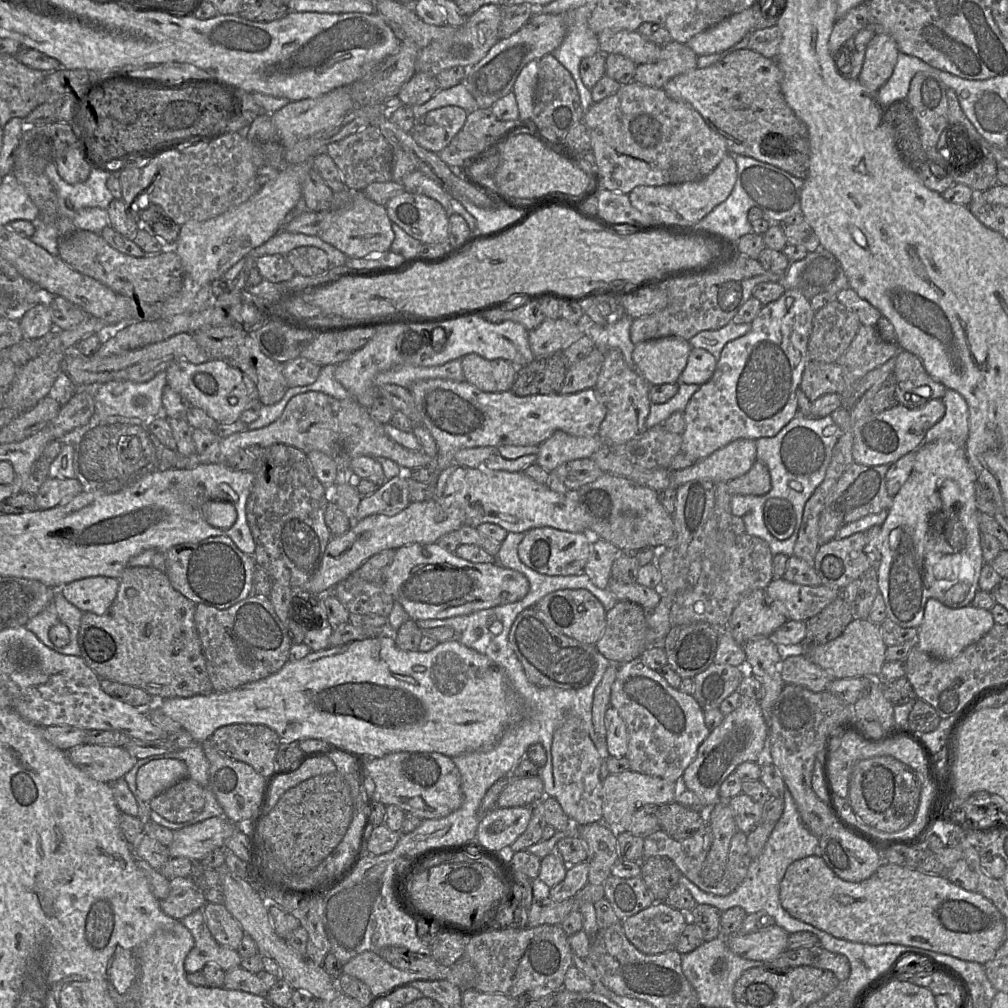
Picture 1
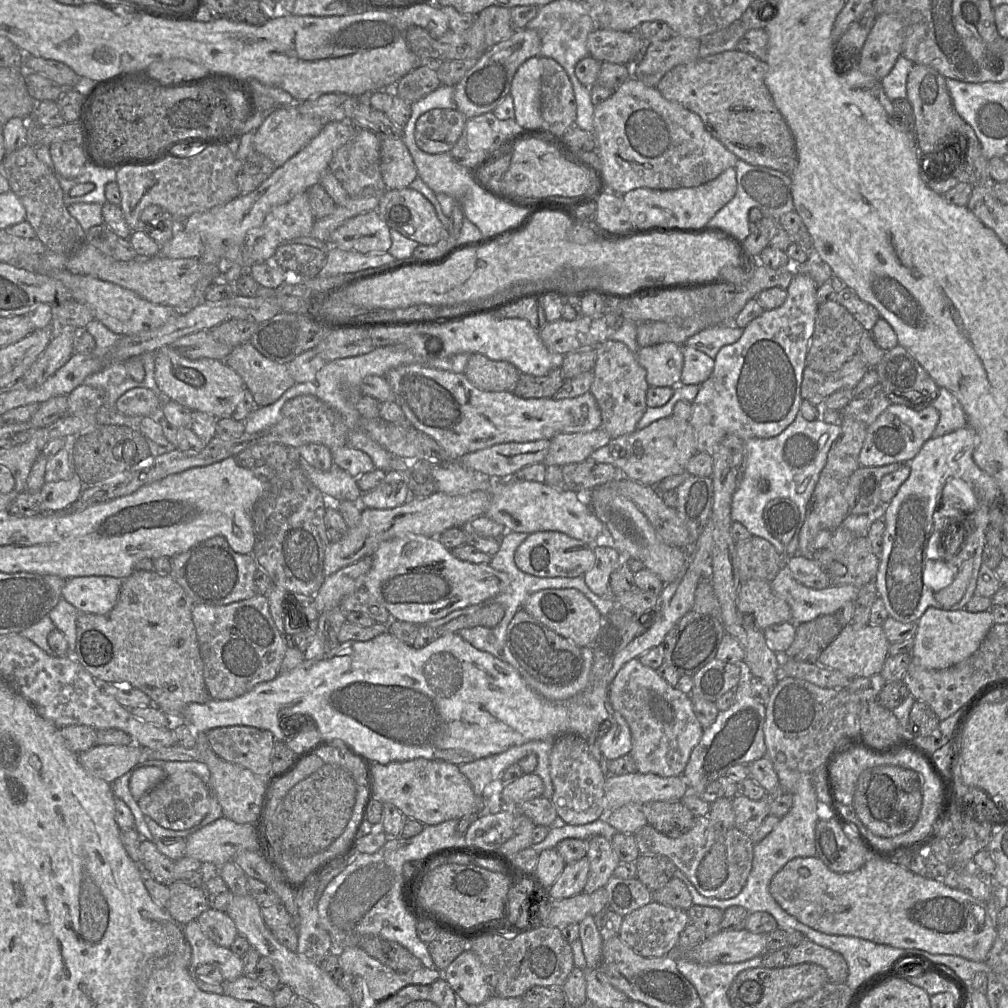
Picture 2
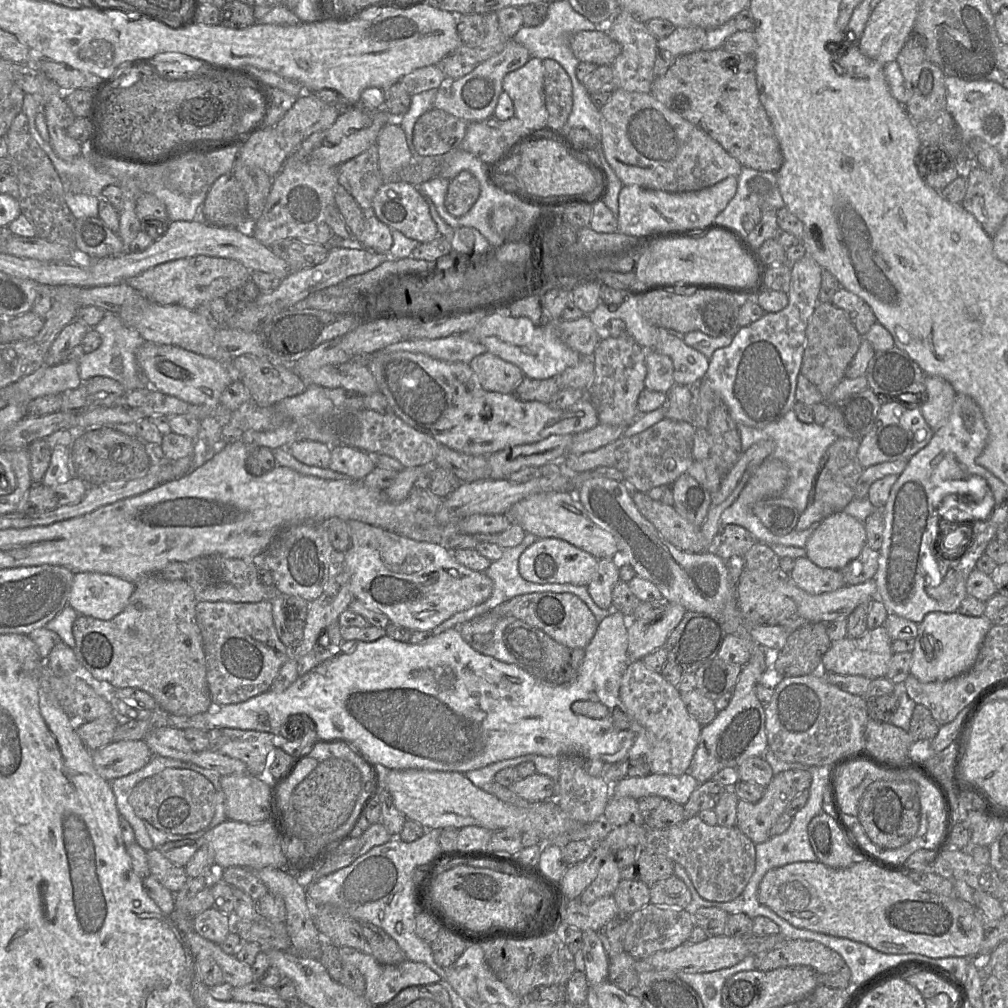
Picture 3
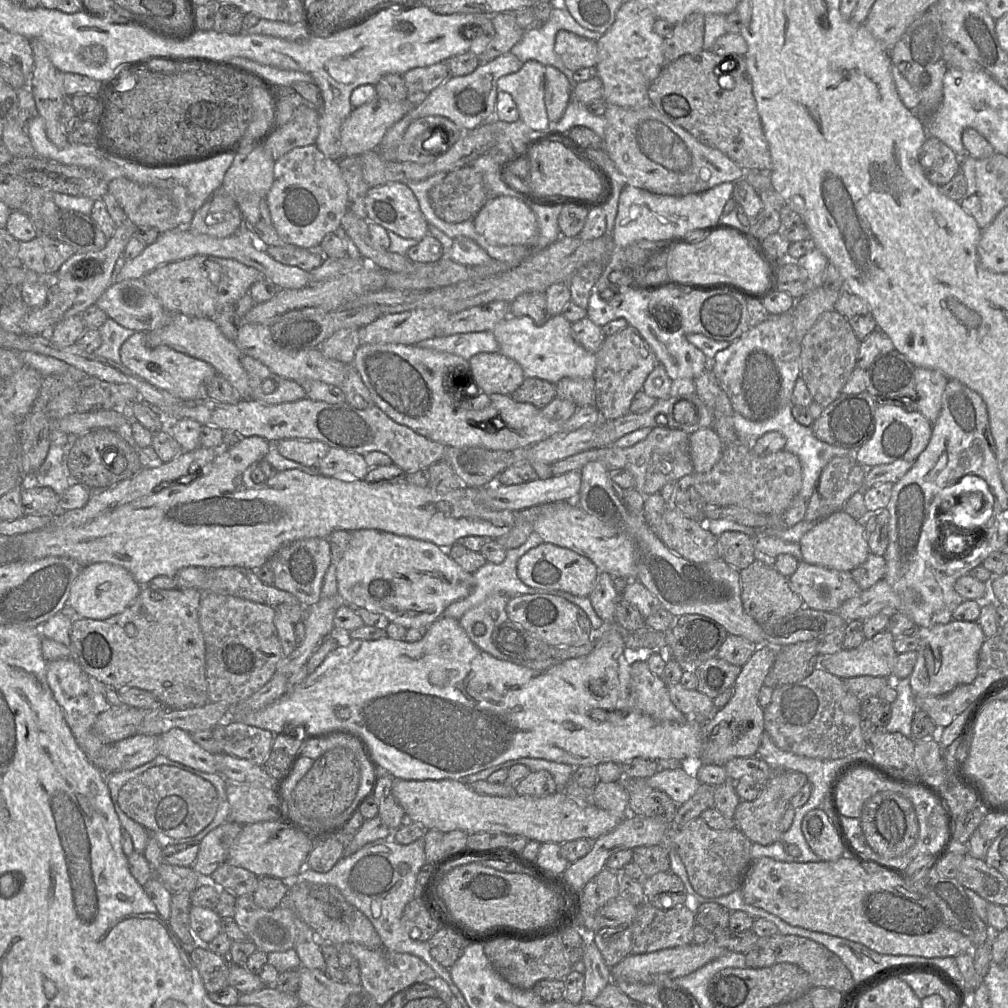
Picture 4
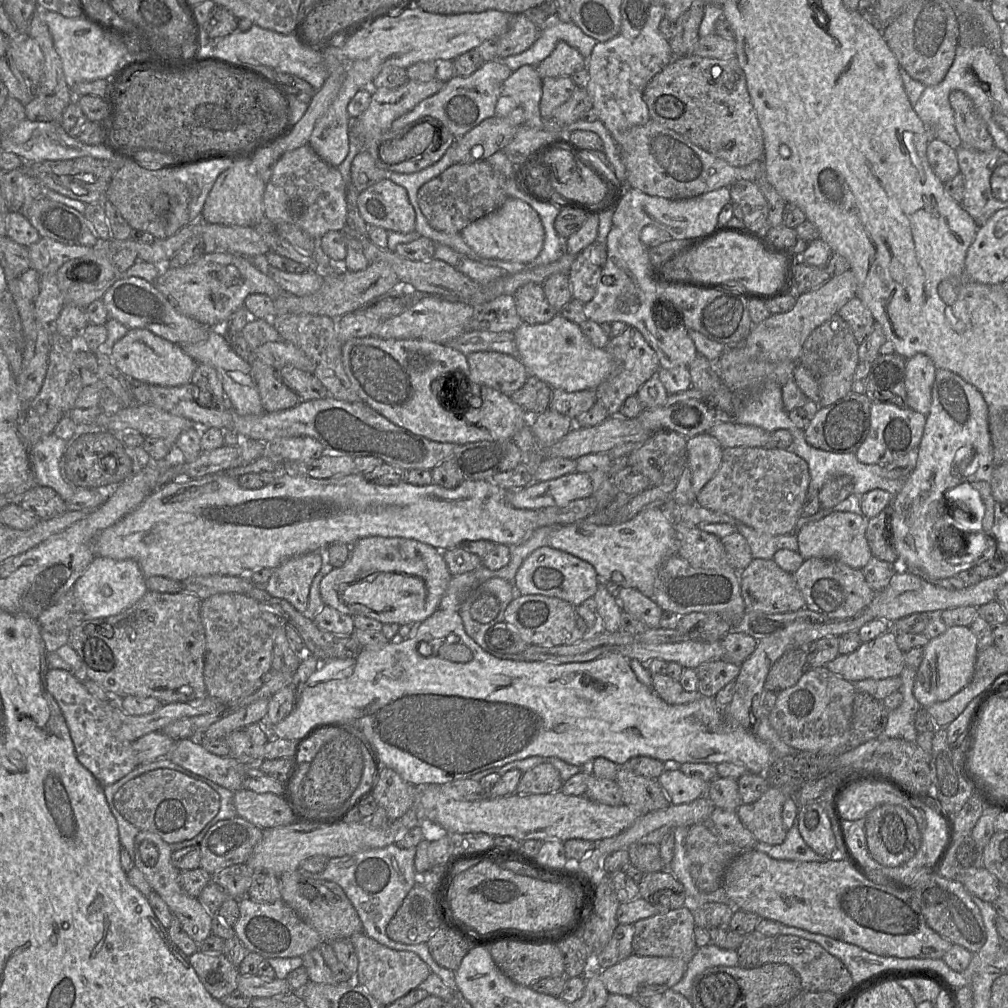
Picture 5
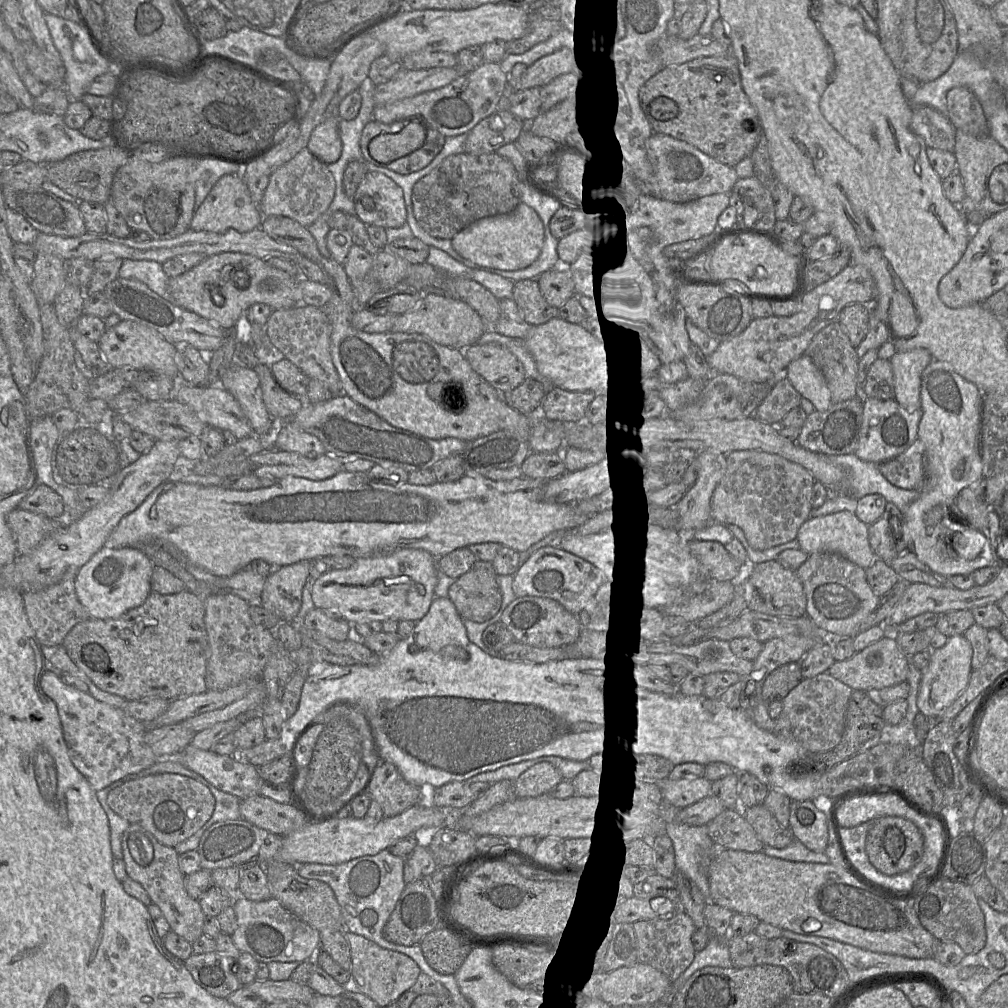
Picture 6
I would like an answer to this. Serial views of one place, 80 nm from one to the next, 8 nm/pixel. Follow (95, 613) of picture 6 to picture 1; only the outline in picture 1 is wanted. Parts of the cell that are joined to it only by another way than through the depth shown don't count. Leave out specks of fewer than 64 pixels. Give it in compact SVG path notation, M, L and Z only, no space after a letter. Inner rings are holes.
M92 576L72 581L61 587L68 602L82 612L105 613L113 604L120 579L108 576Z

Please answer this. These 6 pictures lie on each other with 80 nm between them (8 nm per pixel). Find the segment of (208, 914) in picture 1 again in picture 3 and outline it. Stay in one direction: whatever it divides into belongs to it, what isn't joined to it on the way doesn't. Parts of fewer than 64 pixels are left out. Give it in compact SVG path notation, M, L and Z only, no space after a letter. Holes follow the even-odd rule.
M211 907L193 918L193 928L203 938L219 945L233 931L233 916Z

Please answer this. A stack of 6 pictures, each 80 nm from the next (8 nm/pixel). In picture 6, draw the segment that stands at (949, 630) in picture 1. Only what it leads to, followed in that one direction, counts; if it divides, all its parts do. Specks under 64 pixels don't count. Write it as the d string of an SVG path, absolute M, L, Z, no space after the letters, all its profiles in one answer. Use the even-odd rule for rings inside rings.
M955 635L948 637L943 647L931 651L928 666L921 670L917 706L921 713L937 720L937 716L949 707L967 687L972 672L973 649L964 635Z

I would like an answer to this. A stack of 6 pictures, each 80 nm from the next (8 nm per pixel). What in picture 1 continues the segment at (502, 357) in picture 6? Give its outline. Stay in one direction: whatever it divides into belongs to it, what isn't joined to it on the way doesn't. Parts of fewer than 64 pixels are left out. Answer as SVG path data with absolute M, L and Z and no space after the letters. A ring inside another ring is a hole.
M475 353L462 357L461 365L468 383L490 393L511 390L518 372L518 367L509 361L488 360Z

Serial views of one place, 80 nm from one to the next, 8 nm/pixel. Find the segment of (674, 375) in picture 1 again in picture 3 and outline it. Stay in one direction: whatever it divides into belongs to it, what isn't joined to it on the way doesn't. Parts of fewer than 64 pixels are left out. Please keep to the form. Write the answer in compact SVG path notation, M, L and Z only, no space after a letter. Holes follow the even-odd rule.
M648 350L645 363L647 367L645 388L667 394L676 384L673 377L674 366L671 358L656 351Z

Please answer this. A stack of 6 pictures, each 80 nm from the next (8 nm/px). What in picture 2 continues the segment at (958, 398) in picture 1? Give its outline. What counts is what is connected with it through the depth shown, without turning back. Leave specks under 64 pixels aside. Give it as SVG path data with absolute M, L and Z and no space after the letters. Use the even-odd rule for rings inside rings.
M939 388L938 395L932 400L931 405L940 414L939 421L932 433L932 438L942 436L968 425L961 403L947 388Z

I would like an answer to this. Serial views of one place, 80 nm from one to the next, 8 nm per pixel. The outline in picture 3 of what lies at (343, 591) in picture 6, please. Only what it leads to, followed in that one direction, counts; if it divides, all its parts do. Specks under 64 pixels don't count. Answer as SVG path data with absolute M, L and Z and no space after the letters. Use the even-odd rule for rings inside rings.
M358 520L347 521L347 526L350 534L350 545L344 552L345 560L343 571L348 573L350 576L350 591L353 598L360 600L367 608L371 610L379 611L385 614L391 623L408 628L412 631L433 631L439 624L452 617L454 614L482 604L492 594L493 581L484 572L471 570L458 563L453 557L452 552L444 543L430 543L413 540L411 538L390 532L381 527L372 526Z

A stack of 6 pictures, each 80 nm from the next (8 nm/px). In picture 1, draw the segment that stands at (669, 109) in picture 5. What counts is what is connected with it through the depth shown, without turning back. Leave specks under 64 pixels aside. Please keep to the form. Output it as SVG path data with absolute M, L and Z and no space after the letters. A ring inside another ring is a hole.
M741 49L736 50L727 56L725 56L720 61L706 67L706 68L695 68L687 73L678 75L671 80L669 80L664 86L663 90L665 93L672 99L682 101L695 110L697 110L705 122L710 126L712 130L719 133L723 136L725 140L725 144L728 147L729 153L736 153L744 156L749 156L755 158L761 162L765 162L776 166L789 174L793 175L794 177L798 177L800 179L805 179L810 165L810 142L809 142L809 135L807 126L796 116L794 111L791 107L787 104L784 95L781 90L781 79L782 74L780 68L775 59L766 58L761 54L750 50L750 49Z

